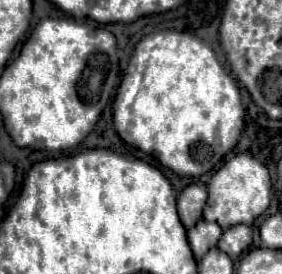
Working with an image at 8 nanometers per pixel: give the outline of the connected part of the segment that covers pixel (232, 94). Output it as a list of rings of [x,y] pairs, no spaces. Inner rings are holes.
[[[163,30],[145,36],[136,45],[128,67],[124,72],[124,77],[122,77],[122,81],[120,81],[116,99],[114,99],[114,127],[116,127],[118,135],[122,137],[124,142],[138,147],[140,151],[144,151],[144,153],[148,153],[148,155],[154,155],[164,167],[172,169],[174,173],[178,173],[178,175],[190,175],[190,177],[200,177],[200,175],[212,171],[216,165],[220,165],[222,159],[224,159],[224,155],[226,155],[228,151],[232,151],[234,145],[238,143],[238,139],[240,139],[240,135],[242,135],[242,131],[244,131],[244,107],[242,107],[242,99],[240,99],[240,91],[238,91],[236,81],[234,81],[232,75],[220,65],[220,61],[216,59],[214,51],[212,51],[202,39],[198,39],[196,35],[190,35],[190,33],[186,33],[186,31]]]

